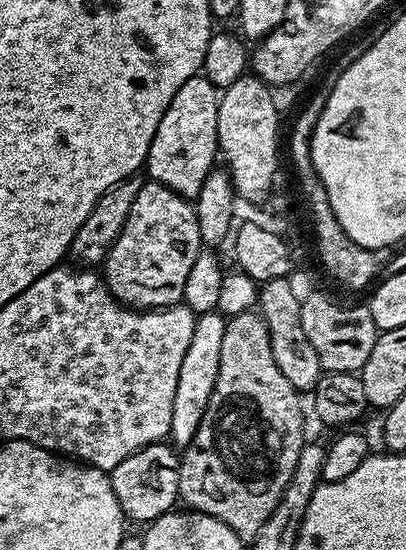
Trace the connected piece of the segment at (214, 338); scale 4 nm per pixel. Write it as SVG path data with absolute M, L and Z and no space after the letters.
M218 310L198 313L193 342L189 342L189 350L185 352L185 359L181 362L181 374L177 374L177 390L173 393L169 440L176 449L182 450L190 446L197 434L197 426L201 426L201 418L205 418L205 410L209 406L209 398L213 394L221 366L221 338L225 338L226 325L227 320Z

